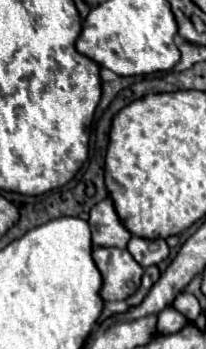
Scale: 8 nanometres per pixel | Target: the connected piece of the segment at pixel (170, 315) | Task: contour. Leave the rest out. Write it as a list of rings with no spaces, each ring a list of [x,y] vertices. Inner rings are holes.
[[[166,307],[158,313],[158,331],[160,333],[176,333],[186,325],[186,317],[178,313],[174,307]]]

